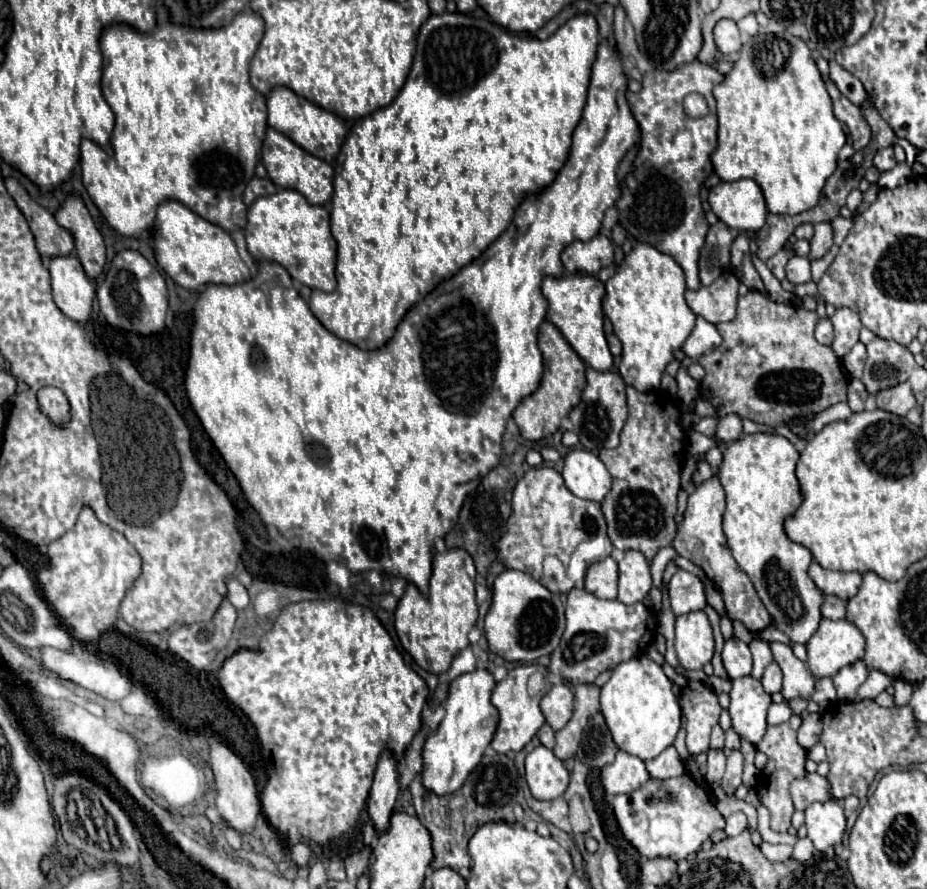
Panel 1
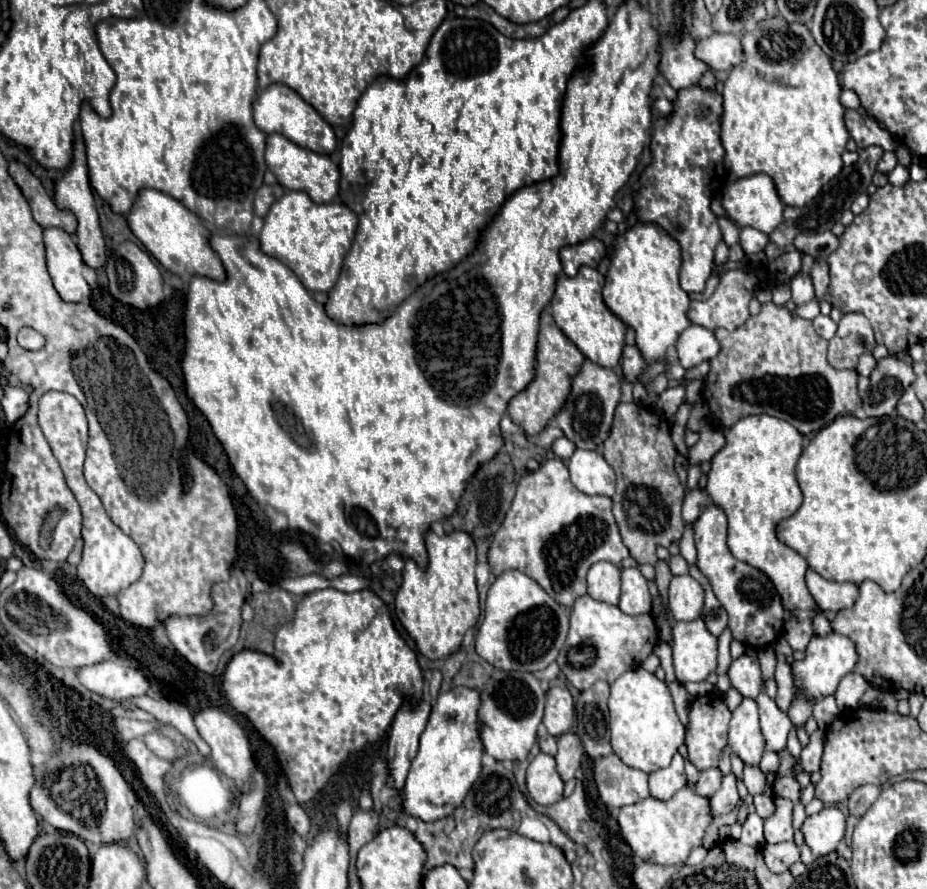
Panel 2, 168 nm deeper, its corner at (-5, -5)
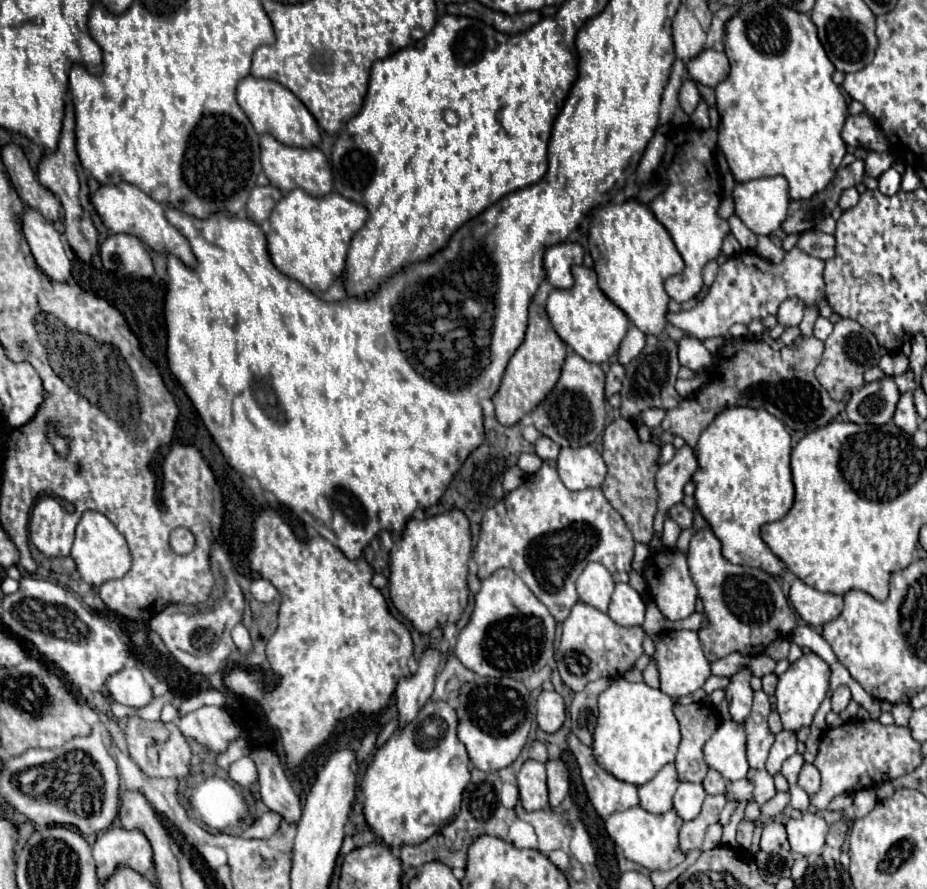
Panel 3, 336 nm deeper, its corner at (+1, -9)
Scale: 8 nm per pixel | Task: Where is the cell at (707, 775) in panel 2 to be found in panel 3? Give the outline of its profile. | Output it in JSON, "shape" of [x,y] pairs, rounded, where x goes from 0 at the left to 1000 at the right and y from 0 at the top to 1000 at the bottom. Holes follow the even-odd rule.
{"shape":[[[736,880],[727,893],[727,913],[738,922],[749,922],[755,916],[757,902],[762,898],[762,891],[757,882],[746,882],[746,880]]]}

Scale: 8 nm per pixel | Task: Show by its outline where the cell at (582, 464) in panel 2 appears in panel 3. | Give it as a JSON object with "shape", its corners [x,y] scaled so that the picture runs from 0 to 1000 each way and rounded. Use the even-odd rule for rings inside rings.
{"shape":[[[639,502],[606,504],[602,513],[602,533],[613,551],[645,549],[654,535],[654,522]]]}

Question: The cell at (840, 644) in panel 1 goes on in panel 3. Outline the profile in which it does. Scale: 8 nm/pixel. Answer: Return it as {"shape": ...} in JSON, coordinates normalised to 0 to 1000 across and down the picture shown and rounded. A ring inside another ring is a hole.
{"shape":[[[867,736],[863,742],[852,747],[852,751],[839,760],[837,769],[837,799],[844,808],[846,821],[859,823],[865,817],[874,817],[882,794],[891,785],[895,772],[895,749],[880,736]]]}

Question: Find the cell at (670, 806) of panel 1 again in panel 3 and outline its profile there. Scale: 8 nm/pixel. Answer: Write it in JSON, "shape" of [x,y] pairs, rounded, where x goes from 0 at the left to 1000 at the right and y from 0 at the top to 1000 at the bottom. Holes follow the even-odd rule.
{"shape":[[[684,907],[684,909],[660,916],[654,922],[654,936],[677,967],[703,981],[703,979],[723,979],[740,965],[731,956],[731,934],[736,927],[738,927],[736,920],[731,920],[727,911],[716,913],[716,916],[701,916],[695,909]]]}

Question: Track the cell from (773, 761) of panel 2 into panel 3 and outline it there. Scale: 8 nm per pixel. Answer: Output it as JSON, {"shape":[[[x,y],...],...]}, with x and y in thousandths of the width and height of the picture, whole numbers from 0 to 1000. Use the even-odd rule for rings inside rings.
{"shape":[[[844,821],[841,826],[837,826],[835,839],[833,839],[831,850],[828,850],[828,855],[826,855],[826,866],[828,866],[833,873],[837,873],[837,871],[841,868],[841,862],[844,862],[844,857],[846,857],[850,850],[859,848],[859,837],[861,837],[861,832],[859,832],[859,826],[857,826],[857,823]]]}

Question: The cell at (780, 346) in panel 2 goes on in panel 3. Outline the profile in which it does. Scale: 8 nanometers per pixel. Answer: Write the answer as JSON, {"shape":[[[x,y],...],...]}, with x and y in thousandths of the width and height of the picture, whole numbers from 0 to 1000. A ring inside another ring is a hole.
{"shape":[[[824,371],[820,382],[787,382],[777,394],[777,421],[768,421],[764,434],[746,448],[738,448],[731,459],[718,461],[712,481],[706,488],[718,484],[725,490],[736,490],[742,502],[751,502],[755,488],[764,481],[770,468],[785,457],[811,457],[824,459],[841,470],[852,484],[878,484],[891,479],[904,463],[910,461],[910,452],[898,452],[893,441],[878,423],[889,394],[889,385],[874,378],[861,380],[854,389],[837,396],[831,391],[831,373]]]}

